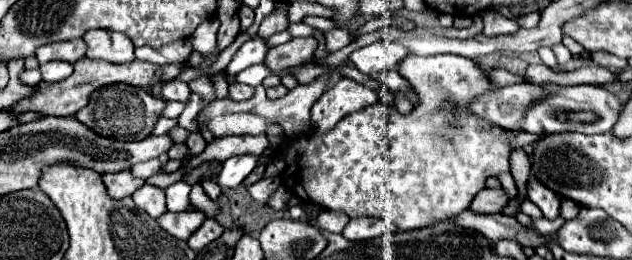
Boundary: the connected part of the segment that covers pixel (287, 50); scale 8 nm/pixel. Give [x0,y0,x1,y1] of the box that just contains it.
[265,37,317,73]

